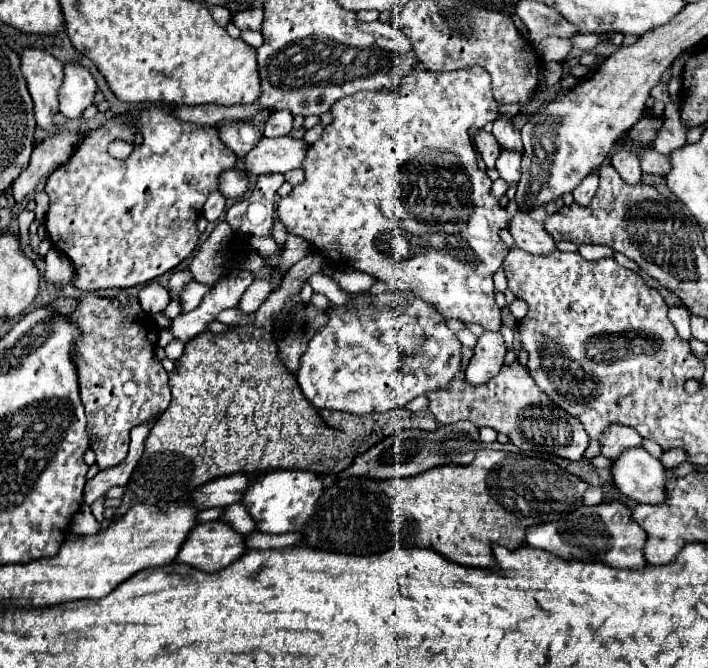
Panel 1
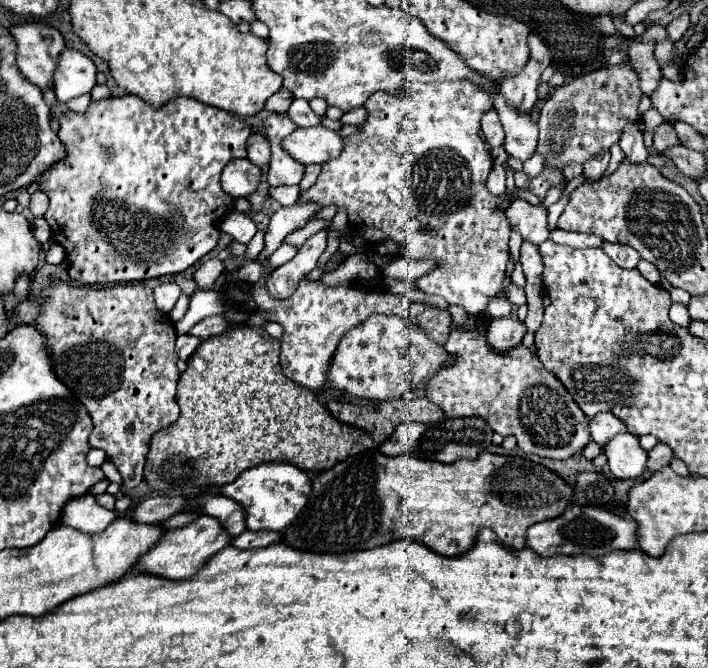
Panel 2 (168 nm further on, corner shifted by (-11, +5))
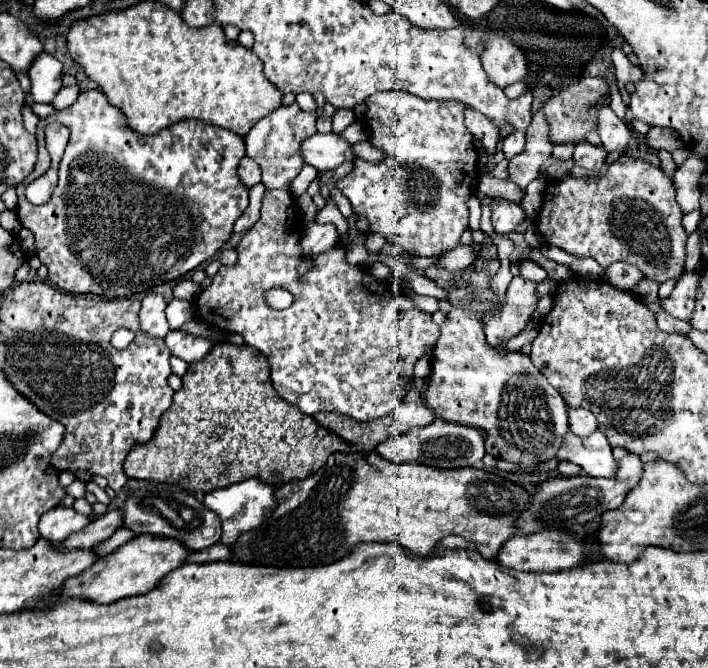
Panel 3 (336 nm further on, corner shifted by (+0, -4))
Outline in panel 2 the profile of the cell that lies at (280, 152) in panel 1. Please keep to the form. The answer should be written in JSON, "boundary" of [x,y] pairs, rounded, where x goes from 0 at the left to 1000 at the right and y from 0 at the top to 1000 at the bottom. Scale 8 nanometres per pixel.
{"boundary":[[[458,189],[421,192],[401,213],[401,225],[427,246],[458,246],[480,234],[486,207]]]}

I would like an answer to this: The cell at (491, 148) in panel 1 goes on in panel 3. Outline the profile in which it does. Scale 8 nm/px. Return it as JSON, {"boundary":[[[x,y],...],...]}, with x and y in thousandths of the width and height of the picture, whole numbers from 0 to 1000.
{"boundary":[[[657,163],[657,187],[660,193],[668,199],[668,205],[688,223],[688,226],[699,226],[702,220],[702,190],[696,190],[682,172],[674,172],[674,166],[668,163]]]}

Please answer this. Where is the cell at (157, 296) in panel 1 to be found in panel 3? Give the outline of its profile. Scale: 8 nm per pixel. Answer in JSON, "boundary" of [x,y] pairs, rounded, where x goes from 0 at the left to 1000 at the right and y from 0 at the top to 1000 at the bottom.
{"boundary":[[[208,439],[199,451],[199,466],[196,466],[196,478],[199,478],[199,493],[216,504],[233,504],[239,499],[239,487],[233,478],[233,448],[230,442],[222,439]]]}

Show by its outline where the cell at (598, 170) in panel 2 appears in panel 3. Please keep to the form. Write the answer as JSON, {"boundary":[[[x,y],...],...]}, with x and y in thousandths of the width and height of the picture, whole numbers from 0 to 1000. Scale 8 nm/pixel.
{"boundary":[[[818,214],[812,217],[812,229],[809,229],[809,244],[823,250],[823,253],[835,253],[835,256],[846,256],[852,241],[857,235],[857,226],[852,220],[835,217],[835,214]]]}

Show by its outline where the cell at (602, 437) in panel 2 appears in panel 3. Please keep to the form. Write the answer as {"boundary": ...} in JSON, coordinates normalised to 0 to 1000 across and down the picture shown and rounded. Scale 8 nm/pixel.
{"boundary":[[[804,612],[804,639],[815,654],[832,654],[843,645],[843,627],[835,615],[826,612]]]}

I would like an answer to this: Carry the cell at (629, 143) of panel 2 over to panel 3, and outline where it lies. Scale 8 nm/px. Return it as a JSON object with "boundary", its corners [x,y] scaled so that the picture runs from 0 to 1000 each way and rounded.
{"boundary":[[[852,160],[846,172],[846,205],[857,229],[883,229],[891,208],[891,193],[860,160]]]}

